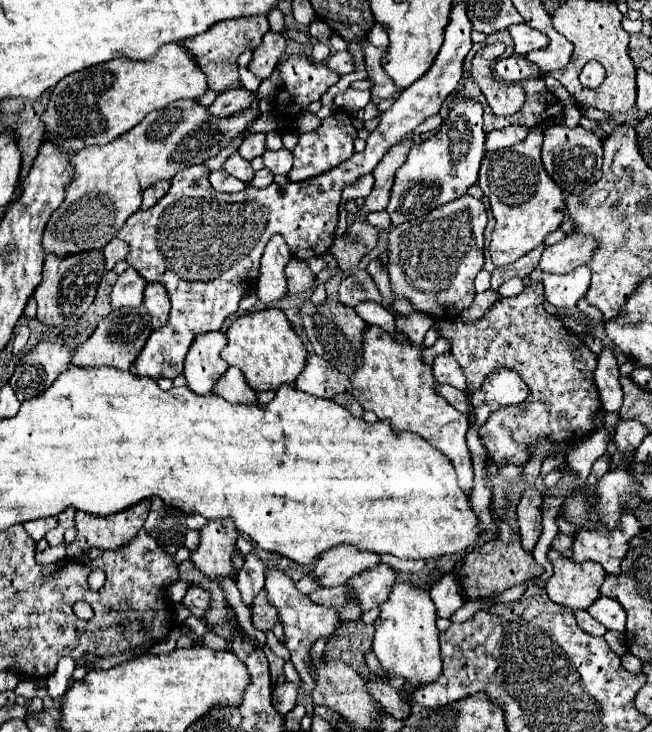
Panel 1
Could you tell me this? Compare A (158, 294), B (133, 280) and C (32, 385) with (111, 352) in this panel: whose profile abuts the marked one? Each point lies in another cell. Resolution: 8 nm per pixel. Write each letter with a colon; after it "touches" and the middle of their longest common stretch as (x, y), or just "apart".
A: touches (149, 316)
B: touches (127, 306)
C: touches (71, 356)

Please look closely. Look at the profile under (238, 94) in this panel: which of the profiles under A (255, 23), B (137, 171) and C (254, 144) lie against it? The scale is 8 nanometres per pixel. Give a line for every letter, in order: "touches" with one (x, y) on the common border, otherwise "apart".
A: touches (227, 89)
B: touches (224, 115)
C: apart

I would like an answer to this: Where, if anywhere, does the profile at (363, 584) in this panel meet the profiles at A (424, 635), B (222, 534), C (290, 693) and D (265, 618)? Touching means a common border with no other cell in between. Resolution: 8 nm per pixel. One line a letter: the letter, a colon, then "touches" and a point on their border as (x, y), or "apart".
A: touches (389, 595)
B: apart
C: apart
D: apart

